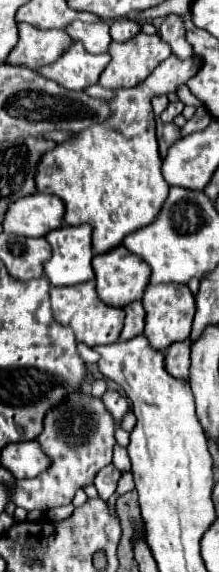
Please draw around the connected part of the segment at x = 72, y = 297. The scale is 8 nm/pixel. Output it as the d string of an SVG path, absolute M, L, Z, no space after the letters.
M81 283L81 285L71 285L71 287L51 287L51 309L53 317L59 325L71 327L75 331L77 341L93 347L101 343L115 343L119 339L119 333L123 329L123 309L115 309L105 305L99 295L95 293L95 283Z

